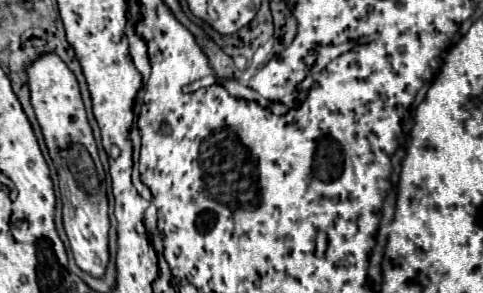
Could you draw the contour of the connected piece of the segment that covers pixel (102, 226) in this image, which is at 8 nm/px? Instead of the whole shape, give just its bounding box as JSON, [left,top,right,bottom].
[26,53,108,277]

